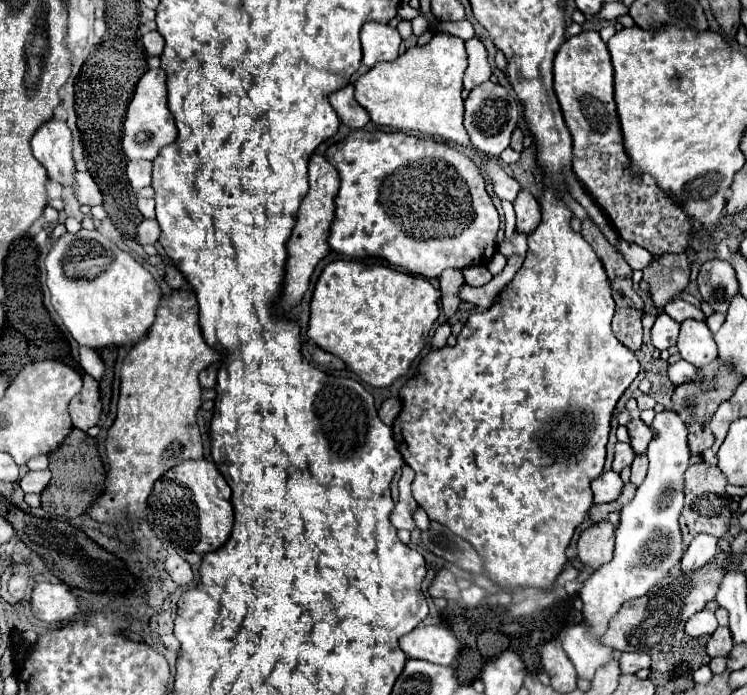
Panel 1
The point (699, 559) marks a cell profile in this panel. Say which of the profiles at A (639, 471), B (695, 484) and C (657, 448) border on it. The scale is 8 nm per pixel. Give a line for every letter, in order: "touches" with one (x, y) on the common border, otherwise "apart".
A: apart
B: touches (702, 533)
C: touches (682, 555)

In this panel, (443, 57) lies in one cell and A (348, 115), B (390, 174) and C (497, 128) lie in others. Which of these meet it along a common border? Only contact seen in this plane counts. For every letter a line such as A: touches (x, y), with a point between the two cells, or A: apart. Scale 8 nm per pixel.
A: touches (360, 104)
B: touches (420, 135)
C: touches (464, 127)

